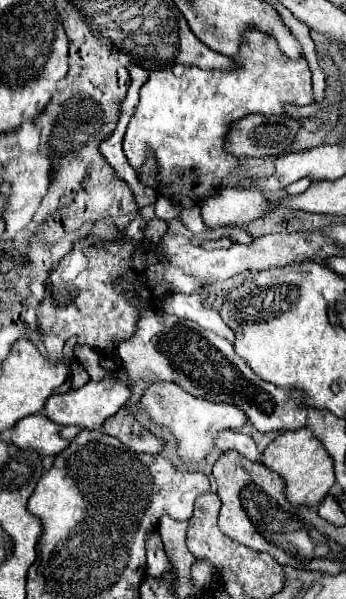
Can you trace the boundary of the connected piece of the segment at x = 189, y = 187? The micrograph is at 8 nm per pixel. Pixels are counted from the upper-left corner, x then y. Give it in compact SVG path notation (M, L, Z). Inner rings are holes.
M246 32L246 42L240 46L238 70L236 72L218 72L218 70L200 70L196 66L186 68L186 72L176 78L172 70L156 70L150 74L150 78L140 88L140 102L136 106L136 112L128 124L126 136L124 136L124 154L128 158L128 164L140 174L146 160L154 158L154 178L156 178L156 192L160 196L170 198L174 204L180 204L182 196L188 196L192 202L202 202L206 198L216 196L224 186L236 186L242 188L252 182L252 176L246 172L244 164L226 152L226 138L230 132L230 126L238 122L240 118L248 114L264 114L267 116L280 115L284 110L284 104L294 106L308 106L314 102L312 96L312 80L310 80L310 68L308 62L302 60L286 60L276 42L270 40L262 32ZM208 176L208 192L200 190L200 178Z

